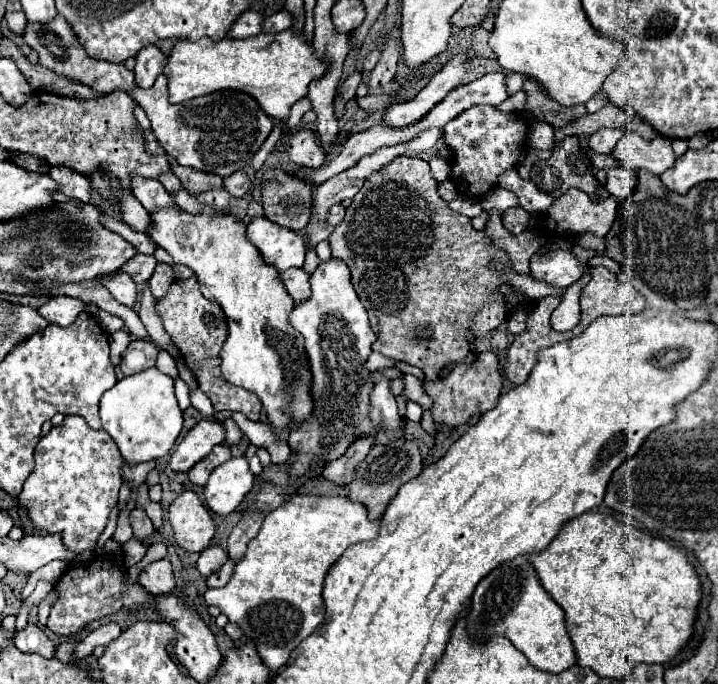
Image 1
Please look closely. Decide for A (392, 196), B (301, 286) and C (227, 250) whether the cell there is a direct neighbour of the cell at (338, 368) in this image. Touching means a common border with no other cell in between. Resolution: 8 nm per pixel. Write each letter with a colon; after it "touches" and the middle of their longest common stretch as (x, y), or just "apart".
A: touches (358, 297)
B: touches (310, 291)
C: touches (309, 367)

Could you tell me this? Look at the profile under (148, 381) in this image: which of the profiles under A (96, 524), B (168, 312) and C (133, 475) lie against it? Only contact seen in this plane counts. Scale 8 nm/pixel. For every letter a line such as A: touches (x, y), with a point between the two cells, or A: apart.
A: touches (115, 443)
B: apart
C: touches (138, 462)

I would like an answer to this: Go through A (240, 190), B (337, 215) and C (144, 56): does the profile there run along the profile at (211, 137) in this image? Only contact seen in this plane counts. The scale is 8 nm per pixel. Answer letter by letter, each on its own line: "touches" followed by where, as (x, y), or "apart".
A: touches (233, 173)
B: apart
C: touches (153, 83)

